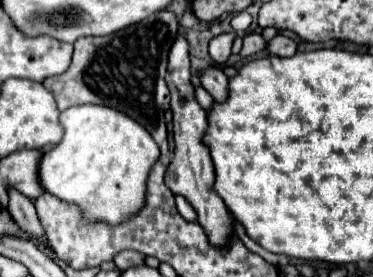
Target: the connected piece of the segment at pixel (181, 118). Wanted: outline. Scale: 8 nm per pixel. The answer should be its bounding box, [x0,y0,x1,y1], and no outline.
[166,36,234,246]

